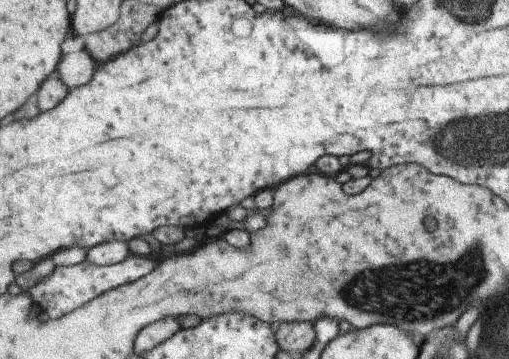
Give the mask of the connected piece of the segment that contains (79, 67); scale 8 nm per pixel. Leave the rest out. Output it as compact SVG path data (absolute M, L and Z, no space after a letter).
M85 49L80 53L63 55L58 65L57 79L61 79L68 91L88 85L98 68L97 61Z

